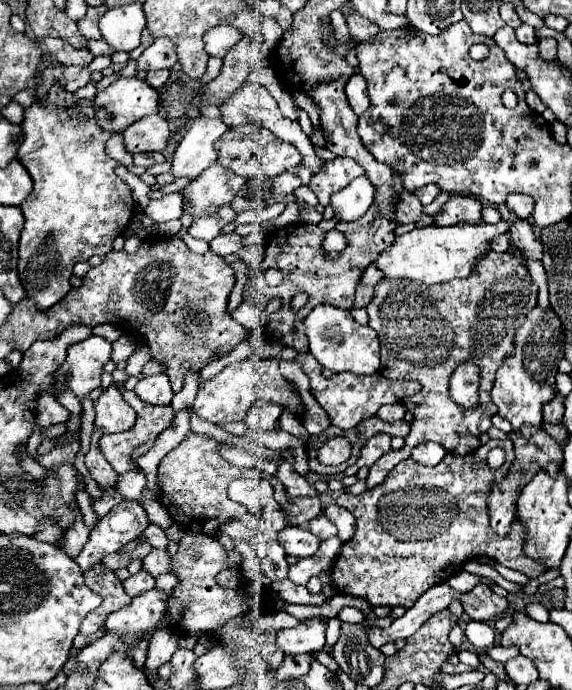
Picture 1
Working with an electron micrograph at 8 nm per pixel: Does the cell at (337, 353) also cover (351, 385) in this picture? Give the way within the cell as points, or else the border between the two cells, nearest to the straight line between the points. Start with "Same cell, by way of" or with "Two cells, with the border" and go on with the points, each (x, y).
Two cells, with the border (335, 373), (350, 372), (351, 374), (362, 376), (371, 375), (375, 372), (380, 371)

